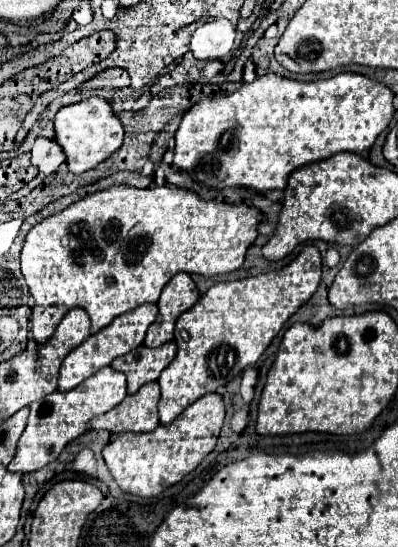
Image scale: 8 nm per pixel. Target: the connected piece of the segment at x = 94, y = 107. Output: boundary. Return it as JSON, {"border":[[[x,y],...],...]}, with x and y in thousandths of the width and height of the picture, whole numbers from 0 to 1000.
{"border":[[[226,177],[201,188],[156,196],[141,207],[136,236],[141,236],[141,258],[161,272],[166,298],[181,316],[226,313],[231,305],[271,291],[286,276],[296,276],[312,254],[312,232],[261,177]]]}

